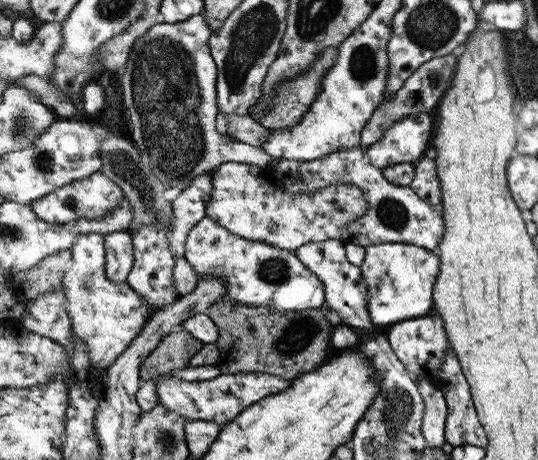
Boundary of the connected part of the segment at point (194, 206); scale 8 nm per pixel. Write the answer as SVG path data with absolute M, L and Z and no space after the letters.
M209 172L197 177L196 181L192 181L173 202L176 216L167 235L169 248L175 258L184 257L185 240L189 232L206 216L211 199L213 176L213 172Z

